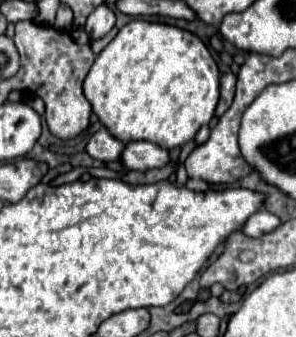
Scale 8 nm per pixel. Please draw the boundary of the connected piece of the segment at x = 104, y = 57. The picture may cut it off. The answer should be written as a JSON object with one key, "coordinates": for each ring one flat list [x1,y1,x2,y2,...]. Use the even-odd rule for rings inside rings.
{"coordinates":[[137,19,119,29,117,37,99,53,87,73,83,93,93,105,99,121,119,141,129,143,143,139,163,149,173,149,191,141,199,127,211,121,219,101,219,69,209,49,197,35,179,27]]}

